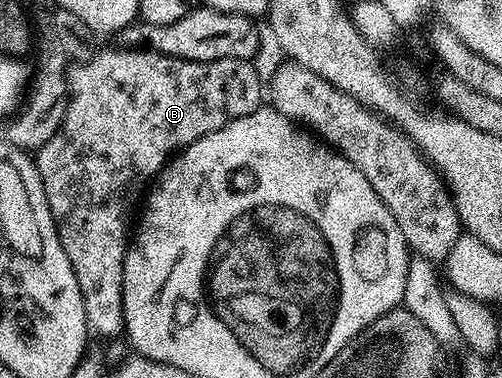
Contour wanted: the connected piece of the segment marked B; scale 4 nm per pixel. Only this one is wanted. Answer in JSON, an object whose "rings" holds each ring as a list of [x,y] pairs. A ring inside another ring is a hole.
{"rings":[[[113,48],[114,50],[99,49],[92,60],[87,62],[74,62],[70,71],[65,71],[66,89],[70,95],[70,102],[66,106],[66,115],[62,127],[54,133],[52,140],[44,143],[36,152],[36,165],[38,175],[44,184],[44,196],[48,200],[48,208],[52,212],[54,227],[58,233],[60,244],[64,248],[64,256],[68,256],[68,264],[72,264],[72,272],[76,272],[76,284],[80,284],[80,296],[84,300],[84,316],[87,327],[94,330],[106,340],[123,333],[126,328],[124,320],[124,304],[122,303],[122,281],[124,280],[124,260],[126,248],[132,238],[132,219],[136,214],[136,207],[140,199],[147,193],[146,181],[157,179],[162,167],[174,157],[175,154],[191,146],[196,140],[208,136],[208,132],[216,132],[224,128],[232,120],[240,116],[248,116],[252,111],[259,109],[264,102],[264,78],[258,75],[253,61],[244,58],[225,58],[211,62],[189,62],[183,58],[173,58],[155,50],[141,48]]]}

